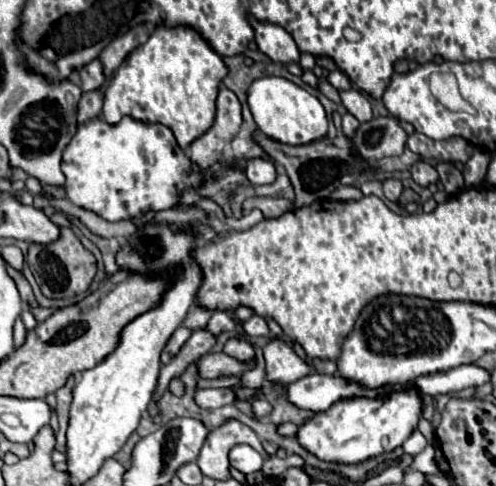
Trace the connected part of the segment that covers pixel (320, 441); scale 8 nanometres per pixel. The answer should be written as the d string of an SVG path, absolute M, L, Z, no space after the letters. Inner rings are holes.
M415 386L393 390L391 394L383 394L377 398L343 398L335 402L327 412L313 414L299 428L297 438L305 450L321 460L357 464L383 452L393 452L397 446L401 446L421 420L421 408L421 394L419 390L415 390Z

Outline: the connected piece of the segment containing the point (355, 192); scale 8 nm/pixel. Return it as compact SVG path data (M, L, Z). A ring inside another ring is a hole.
M339 186L333 194L333 200L359 200L363 198L363 192L357 186Z

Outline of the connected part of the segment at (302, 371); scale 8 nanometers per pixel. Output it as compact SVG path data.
M273 340L263 348L265 356L265 372L267 380L271 382L281 382L281 384L291 384L307 374L313 374L313 364L301 360L293 348L289 348L281 340Z

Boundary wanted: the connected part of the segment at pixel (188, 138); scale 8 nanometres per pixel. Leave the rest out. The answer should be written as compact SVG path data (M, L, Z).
M157 26L145 44L135 48L115 70L105 90L103 118L117 124L123 116L141 122L165 124L175 134L179 146L187 146L205 134L215 120L215 100L221 80L227 76L223 58L189 26Z

